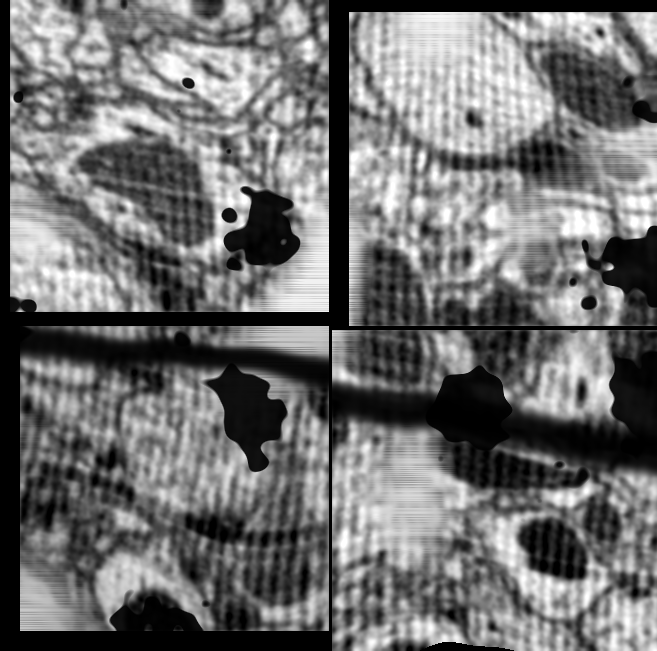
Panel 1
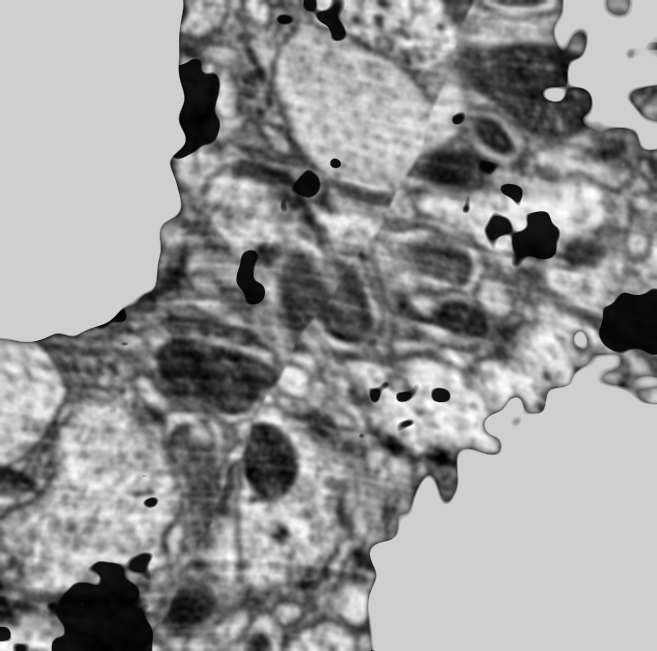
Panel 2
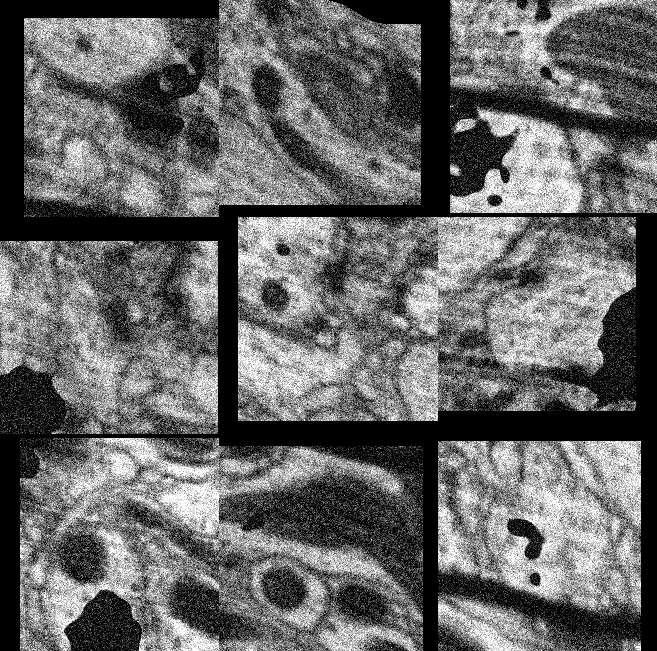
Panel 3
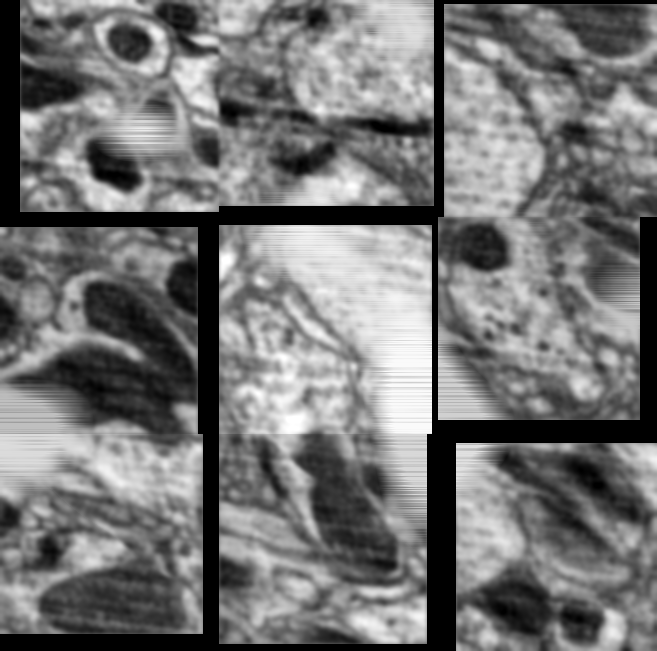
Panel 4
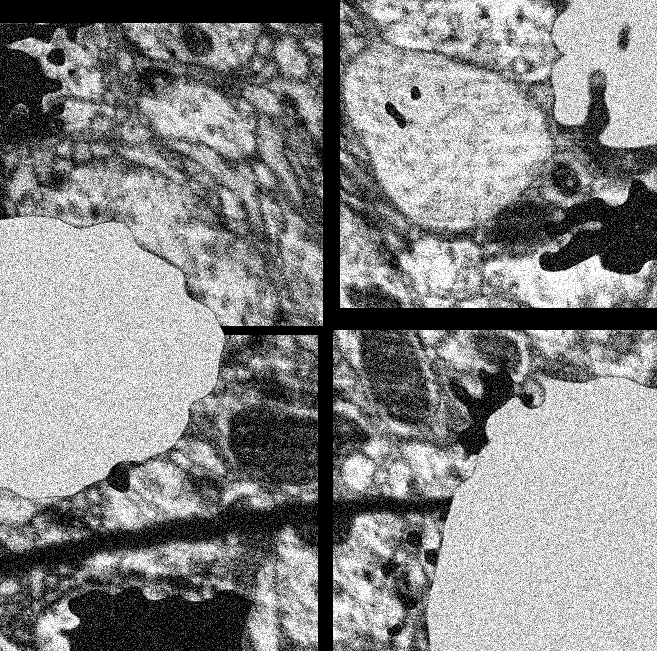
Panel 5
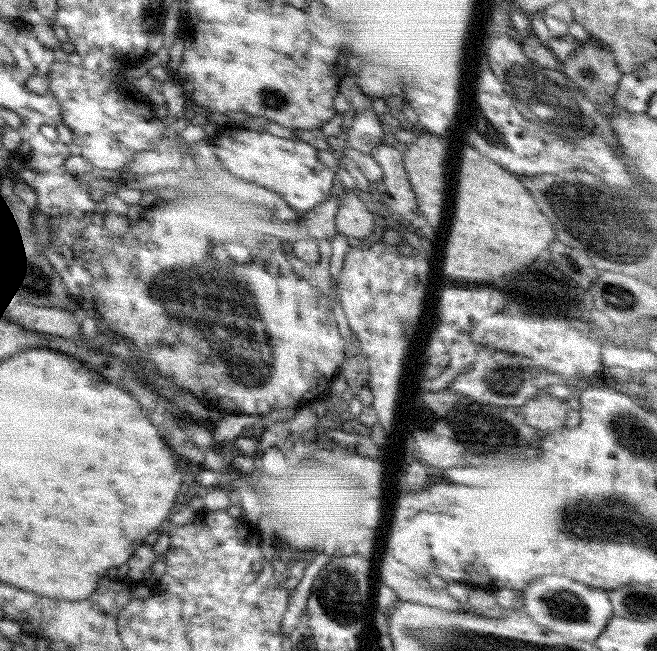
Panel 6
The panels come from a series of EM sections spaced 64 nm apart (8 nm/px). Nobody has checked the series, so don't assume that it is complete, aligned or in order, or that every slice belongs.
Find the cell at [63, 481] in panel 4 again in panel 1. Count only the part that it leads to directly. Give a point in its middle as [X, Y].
[135, 74]

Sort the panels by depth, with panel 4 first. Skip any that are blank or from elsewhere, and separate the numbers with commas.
4, 3, 1, 6, 5, 2

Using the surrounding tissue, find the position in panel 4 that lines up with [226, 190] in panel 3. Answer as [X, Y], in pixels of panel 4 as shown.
[383, 287]

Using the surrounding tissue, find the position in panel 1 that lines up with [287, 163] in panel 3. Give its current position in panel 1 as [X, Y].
[500, 19]

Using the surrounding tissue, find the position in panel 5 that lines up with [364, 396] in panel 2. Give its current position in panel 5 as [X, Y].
[423, 485]

